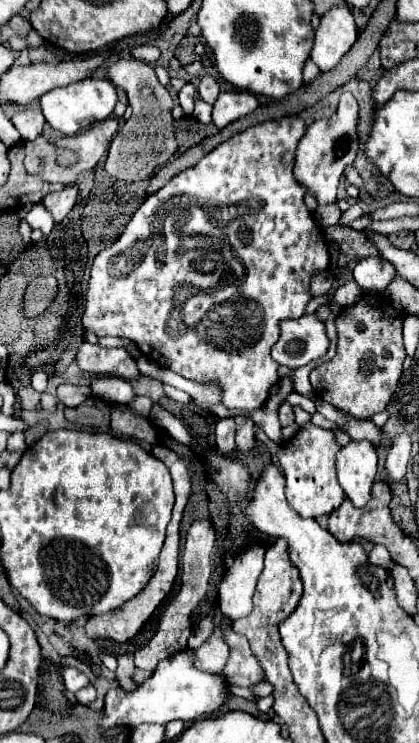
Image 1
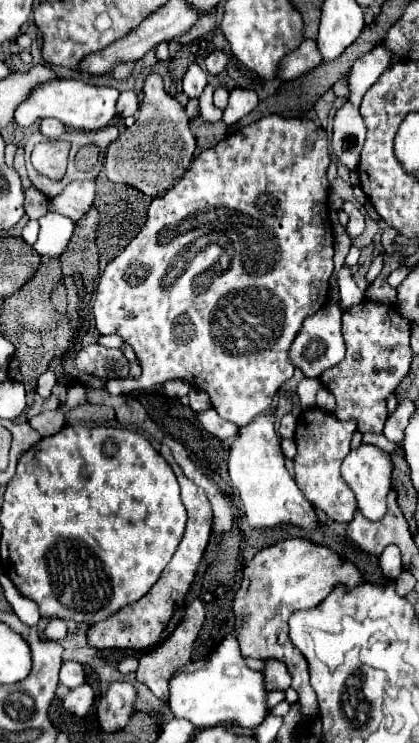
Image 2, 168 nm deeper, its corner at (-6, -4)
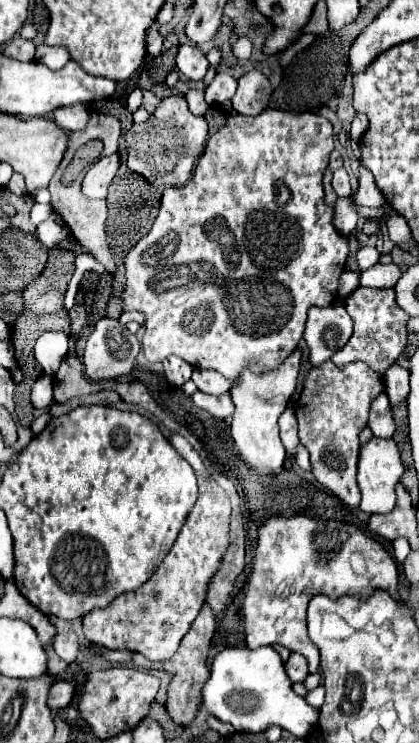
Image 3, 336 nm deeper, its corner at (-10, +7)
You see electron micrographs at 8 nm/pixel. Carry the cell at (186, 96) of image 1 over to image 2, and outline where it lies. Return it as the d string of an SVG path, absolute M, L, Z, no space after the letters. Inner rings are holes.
M189 64L181 80L181 88L189 98L199 98L207 84L207 72L199 64Z

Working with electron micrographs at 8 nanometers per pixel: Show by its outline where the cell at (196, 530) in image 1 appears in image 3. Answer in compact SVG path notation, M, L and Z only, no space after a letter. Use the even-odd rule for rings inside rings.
M205 601L205 605L201 607L197 619L193 621L189 633L181 639L179 643L179 649L175 651L175 655L167 661L161 661L161 663L153 663L149 661L147 657L143 655L135 655L133 657L133 663L137 667L143 667L143 669L163 669L167 673L173 675L171 683L167 685L167 703L165 703L165 709L167 713L171 715L171 719L177 723L177 725L189 725L199 709L199 689L203 687L203 681L207 681L207 673L209 673L209 667L207 667L207 653L209 653L209 645L211 645L211 637L213 637L213 631L215 631L215 617L213 617L213 609L211 605Z

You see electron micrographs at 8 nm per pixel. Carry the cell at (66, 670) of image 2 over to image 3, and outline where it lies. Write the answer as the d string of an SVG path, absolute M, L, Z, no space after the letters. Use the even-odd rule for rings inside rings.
M59 633L55 643L53 643L55 653L67 661L73 663L77 659L77 651L79 651L79 643L77 643L77 635L75 633Z

